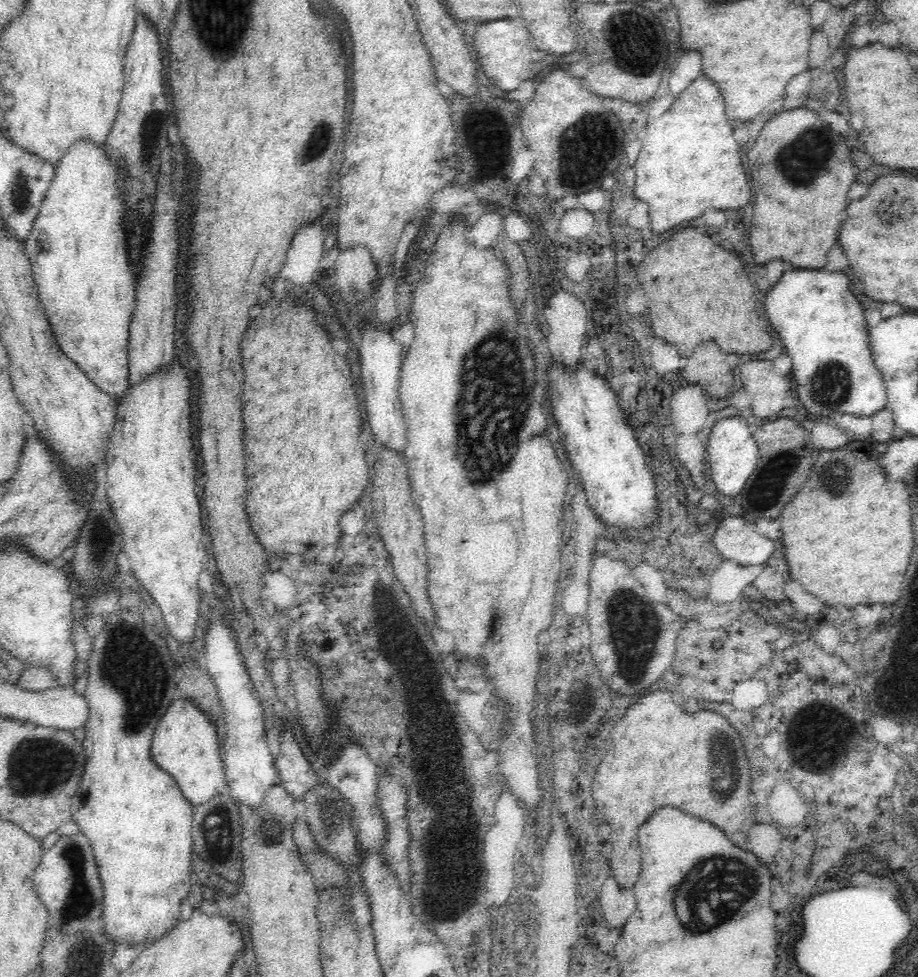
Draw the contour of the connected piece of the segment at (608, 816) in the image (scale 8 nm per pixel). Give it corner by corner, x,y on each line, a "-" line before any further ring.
668,688
645,691
632,699
632,704
626,708
622,720
616,722
610,734
614,746
612,752
602,760
598,774
592,786
594,800
598,811
604,814
604,822
611,826
613,851
610,858
611,875
622,888
635,886
641,873
642,852
638,844
637,833
640,826
652,816
652,812
660,806
676,806
692,816
712,822
722,830
732,842
740,848
745,848
748,839
746,835
755,823
755,804
748,794
752,790
750,764
746,752
742,748
742,740
725,716
706,709
688,712
684,705
676,704

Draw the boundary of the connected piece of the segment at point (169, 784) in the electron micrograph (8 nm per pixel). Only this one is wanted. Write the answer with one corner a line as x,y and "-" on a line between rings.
118,608
118,610
105,615
106,625
103,631
93,638
92,653
90,654
87,668
89,681
83,694
89,706
89,719
85,724
86,739
83,743
84,753
86,753
88,760
86,760
86,768
84,768
81,785
78,786
77,793
74,794
74,798
71,801
71,819
78,825
79,832
86,835
86,839
88,839
88,843
92,847
92,855
94,855
98,876
102,884
102,916
100,916
98,929
102,931
102,935
106,939
110,939
114,943
114,946
125,944
127,947
136,947
147,943
152,944
164,938
176,926
178,921
182,921
180,908
193,885
191,876
191,862
194,852
192,848
193,834
191,833
193,807
185,800
174,778
164,770
161,770
150,757
154,730
156,730
158,722
160,722
160,719
170,708
172,700
174,700
179,673
174,668
174,662
170,658
171,651
168,650
164,639
158,635
161,628
157,621
148,618
148,615
147,618
143,618
145,617
143,614
147,614
144,609
128,611

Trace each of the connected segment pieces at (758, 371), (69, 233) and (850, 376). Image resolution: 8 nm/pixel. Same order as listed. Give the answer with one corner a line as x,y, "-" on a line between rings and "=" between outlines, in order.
750,360
740,366
740,372
744,390
750,394
752,412
756,416
769,418
784,409
784,398
790,392
790,382
786,376
776,374
772,362
=
84,139
74,142
57,164
30,236
24,242
43,314
60,349
102,393
114,399
122,396
129,386
129,332
137,290
137,280
126,252
128,241
122,219
124,199
120,186
120,169
110,163
104,148
=
788,270
768,290
764,308
772,328
792,356
792,376
810,414
826,420
842,412
871,417
884,408
887,390
870,354
864,308
852,294
844,272

